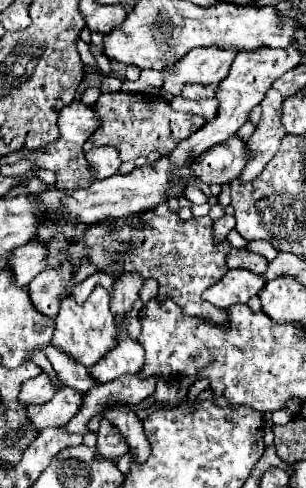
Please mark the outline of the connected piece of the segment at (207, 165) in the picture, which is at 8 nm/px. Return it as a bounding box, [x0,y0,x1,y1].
[189,136,247,186]

